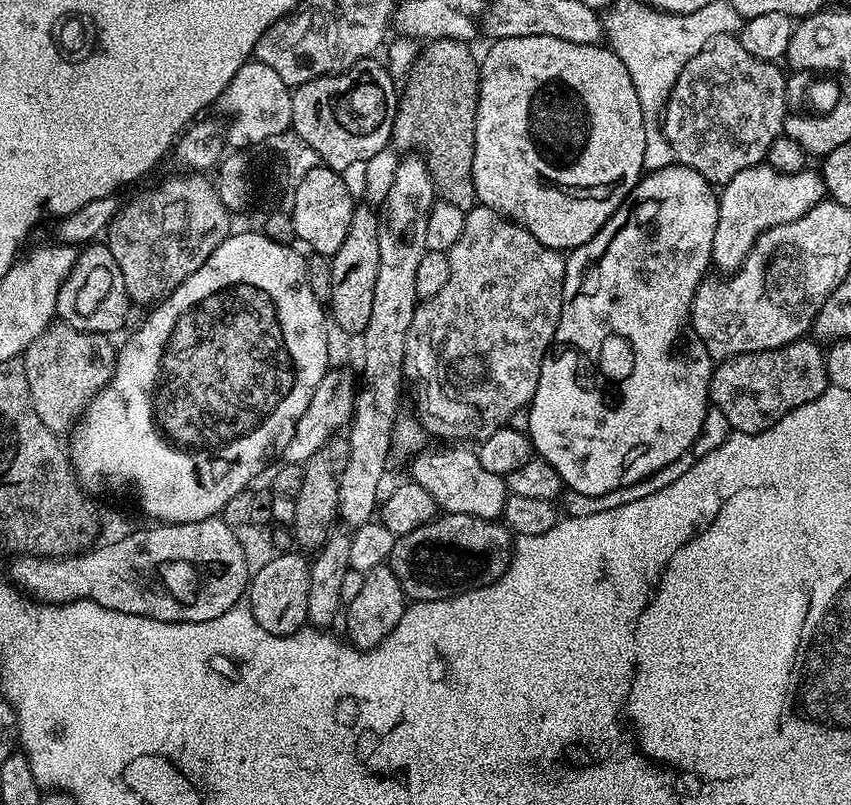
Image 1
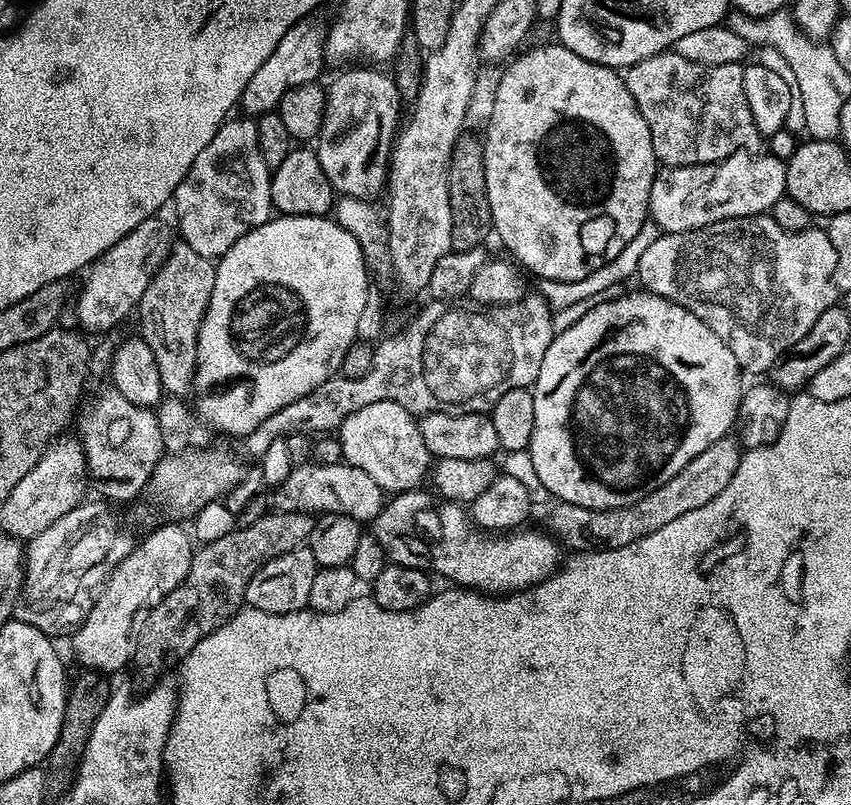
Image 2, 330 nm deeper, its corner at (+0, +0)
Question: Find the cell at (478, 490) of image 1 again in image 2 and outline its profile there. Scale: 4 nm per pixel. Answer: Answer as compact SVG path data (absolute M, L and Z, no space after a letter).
M383 400L382 402L370 402L370 406L362 406L360 410L354 410L346 419L340 423L338 429L340 445L344 451L344 460L352 464L358 470L366 470L378 486L384 488L385 493L395 494L397 492L410 492L421 487L425 483L430 472L430 465L434 457L429 452L426 442L422 442L422 434L417 417L407 412L398 402Z

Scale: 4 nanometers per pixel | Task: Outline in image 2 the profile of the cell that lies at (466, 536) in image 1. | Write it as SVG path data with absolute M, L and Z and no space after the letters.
M729 434L718 438L711 446L706 446L698 458L686 462L670 482L662 482L658 490L650 490L638 502L630 502L626 506L617 508L587 508L586 506L574 506L563 502L557 503L552 512L552 524L555 535L561 545L568 544L577 553L600 552L603 548L625 548L630 542L640 543L646 534L655 536L658 530L666 526L666 522L680 520L682 514L696 512L698 506L711 504L714 498L730 486L730 478L738 470L742 459L742 448L735 435Z

